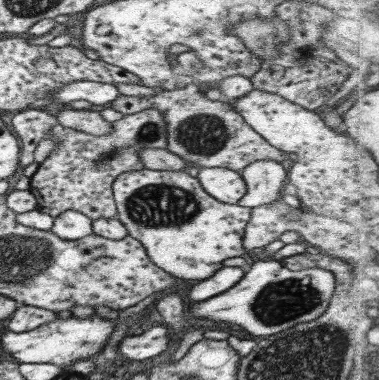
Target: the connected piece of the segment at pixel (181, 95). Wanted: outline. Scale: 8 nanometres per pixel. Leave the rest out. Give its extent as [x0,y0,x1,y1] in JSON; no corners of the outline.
[110,85,288,171]

